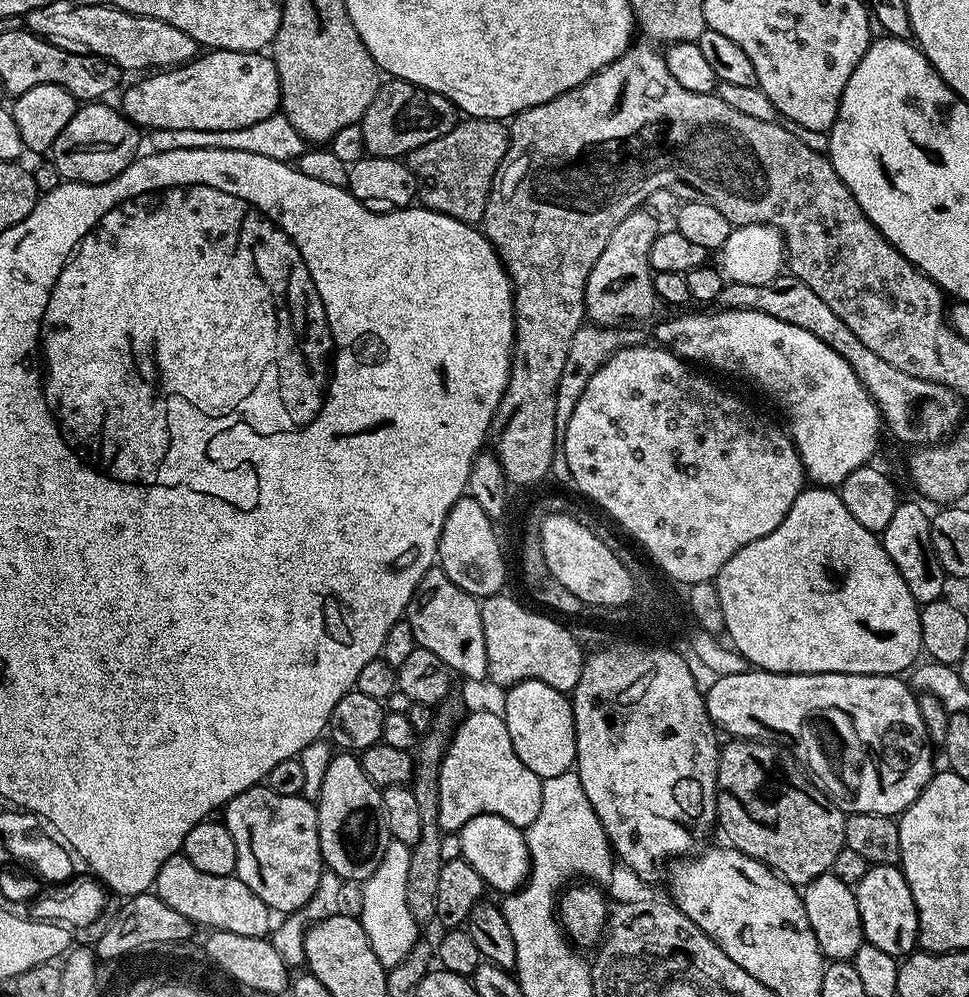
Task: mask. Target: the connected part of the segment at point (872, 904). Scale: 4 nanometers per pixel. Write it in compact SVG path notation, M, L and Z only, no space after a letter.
M873 864L868 870L869 872L854 884L865 941L878 946L878 950L886 950L886 954L903 958L917 947L920 935L920 923L910 886L899 867Z

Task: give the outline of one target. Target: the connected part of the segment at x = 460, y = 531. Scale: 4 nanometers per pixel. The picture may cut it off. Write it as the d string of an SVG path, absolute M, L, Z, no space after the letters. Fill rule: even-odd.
M467 494L450 506L450 514L444 519L444 529L436 547L439 571L450 578L454 586L475 598L491 598L503 589L500 587L504 584L504 552L500 549L496 528L486 510Z

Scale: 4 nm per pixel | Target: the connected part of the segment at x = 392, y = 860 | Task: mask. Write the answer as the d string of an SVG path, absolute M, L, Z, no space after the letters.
M389 839L386 854L382 854L382 862L378 862L378 870L374 870L361 887L364 889L360 892L358 919L366 930L366 938L370 938L374 954L378 954L378 962L382 962L386 970L398 966L422 936L421 925L416 923L406 903L406 878L409 877L411 854L409 845Z

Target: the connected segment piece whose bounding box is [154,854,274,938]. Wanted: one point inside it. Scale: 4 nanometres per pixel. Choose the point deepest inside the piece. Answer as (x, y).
(225, 904)

